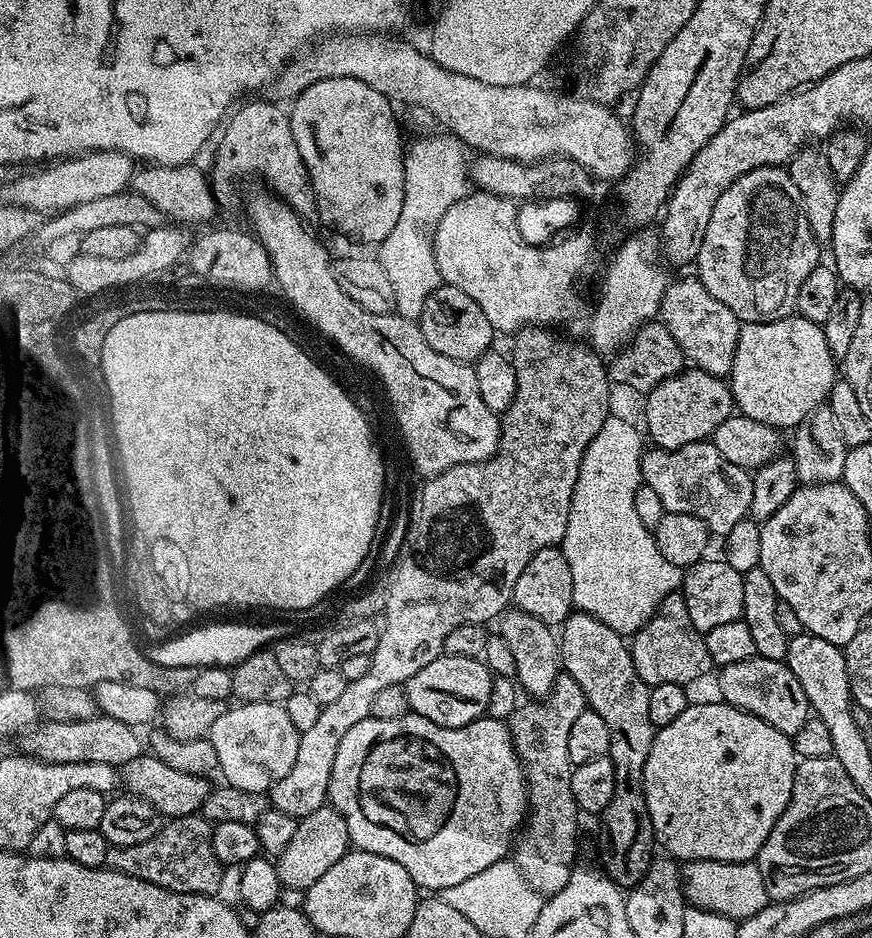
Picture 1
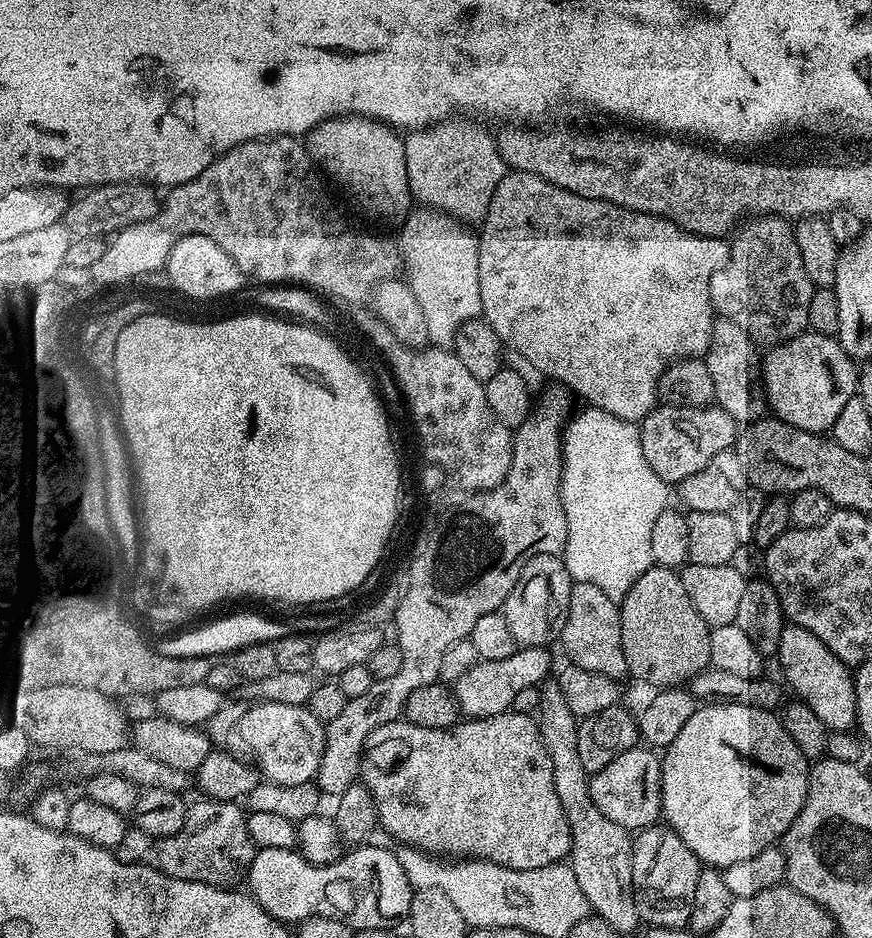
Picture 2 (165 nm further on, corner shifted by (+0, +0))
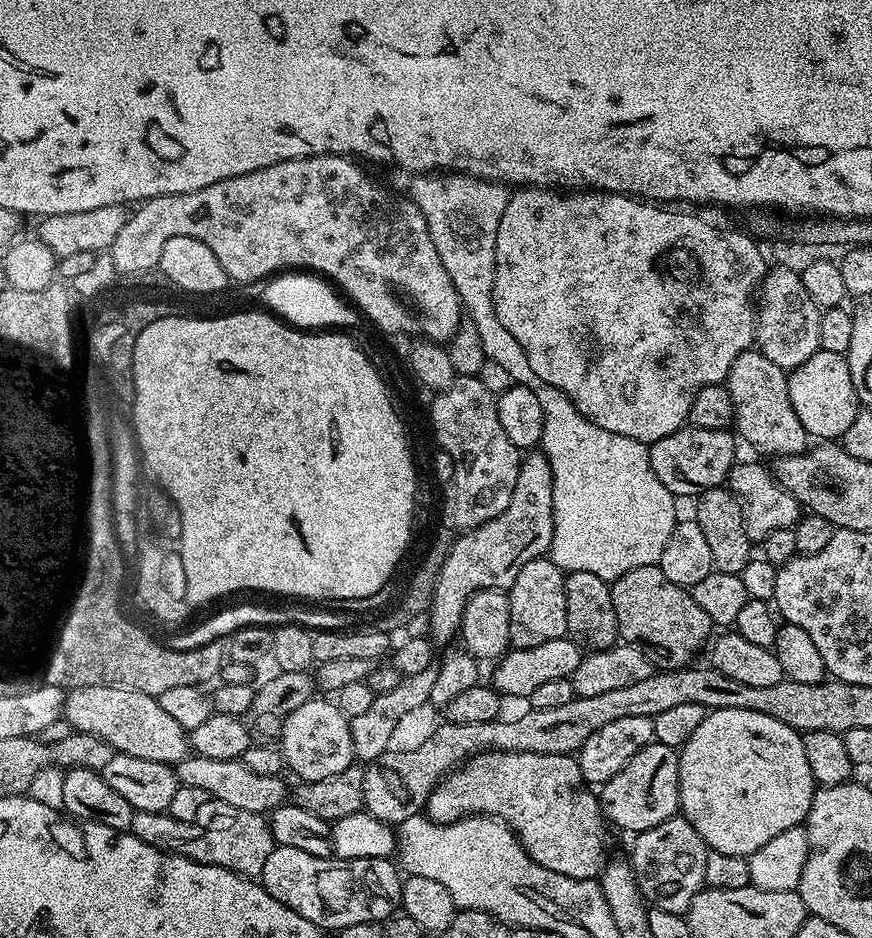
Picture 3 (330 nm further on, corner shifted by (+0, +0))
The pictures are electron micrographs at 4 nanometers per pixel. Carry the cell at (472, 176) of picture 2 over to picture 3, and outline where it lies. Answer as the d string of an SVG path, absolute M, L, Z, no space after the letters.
M463 172L416 174L411 180L412 185L409 186L407 195L426 218L430 238L434 238L434 250L438 250L438 258L442 258L446 274L450 274L452 285L460 295L461 305L466 309L467 317L478 334L478 342L482 342L485 360L498 362L498 366L503 366L510 373L513 384L525 384L527 388L534 390L538 402L542 402L544 425L540 444L544 457L552 467L553 478L554 534L550 559L565 573L589 572L598 574L598 578L609 582L638 566L659 565L662 550L666 550L666 541L678 522L678 500L665 484L658 482L650 466L649 445L634 438L626 438L622 434L614 434L610 430L602 430L602 426L590 422L576 409L574 402L561 388L542 382L542 378L538 378L538 374L530 370L530 362L518 338L514 338L514 334L510 334L510 330L506 330L506 326L498 322L498 314L494 314L492 291L498 222L502 214L506 214L509 189L499 182L480 180L477 176L466 176Z

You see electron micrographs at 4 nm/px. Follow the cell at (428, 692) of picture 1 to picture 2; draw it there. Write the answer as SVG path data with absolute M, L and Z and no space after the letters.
M517 647L516 652L508 658L497 661L480 660L462 678L458 678L454 685L456 705L461 713L468 718L482 716L497 716L511 709L514 697L523 688L535 688L549 679L552 668L552 656L547 647L525 648Z

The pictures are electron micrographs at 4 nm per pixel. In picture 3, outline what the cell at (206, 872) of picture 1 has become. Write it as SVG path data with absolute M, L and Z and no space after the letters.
M220 806L217 809L217 812L208 821L206 821L207 819L203 821L203 824L205 823L204 828L200 828L199 823L178 822L178 818L168 815L167 812L133 811L130 831L133 836L137 836L139 840L146 842L146 846L154 846L163 852L173 852L175 856L185 856L199 864L222 866L226 870L237 872L239 876L259 878L262 874L262 866L266 866L266 858L270 858L274 847L272 831L267 819L261 813L250 810L238 810L227 806Z

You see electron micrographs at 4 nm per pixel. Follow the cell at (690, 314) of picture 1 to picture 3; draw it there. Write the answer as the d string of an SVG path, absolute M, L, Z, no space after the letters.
M749 350L738 354L738 358L734 358L728 371L726 387L732 403L734 428L743 443L745 440L750 447L765 452L769 458L793 456L809 447L808 432L802 426L802 422L798 422L798 414L794 414L794 406L790 406L790 390L785 369L774 366L774 362L770 362L770 358L766 358L758 350Z

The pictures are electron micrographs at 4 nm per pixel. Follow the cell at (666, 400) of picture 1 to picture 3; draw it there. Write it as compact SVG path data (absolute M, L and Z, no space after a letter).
M695 426L679 428L666 438L658 438L648 449L650 466L658 478L677 497L695 497L705 488L715 488L727 481L732 465L737 463L736 444L738 440L729 429L706 430Z

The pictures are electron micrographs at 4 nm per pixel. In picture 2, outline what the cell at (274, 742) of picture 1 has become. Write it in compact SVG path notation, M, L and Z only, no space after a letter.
M266 701L245 707L238 739L249 753L252 751L251 759L265 781L282 786L298 786L309 783L315 777L324 753L326 728L305 705Z

